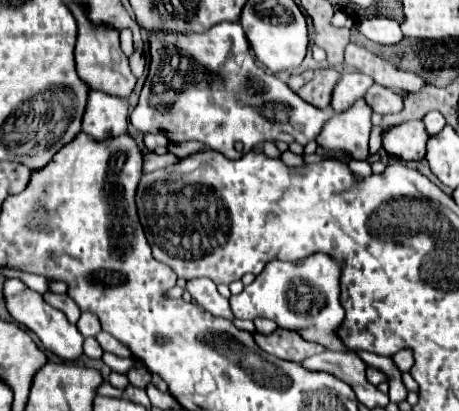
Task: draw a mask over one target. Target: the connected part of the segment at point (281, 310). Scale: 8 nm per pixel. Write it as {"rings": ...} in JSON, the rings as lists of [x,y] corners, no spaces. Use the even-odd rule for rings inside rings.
{"rings":[[[312,253],[310,257],[302,261],[270,261],[256,279],[244,287],[242,293],[230,297],[230,309],[234,317],[238,319],[256,319],[256,317],[266,317],[278,323],[278,327],[292,329],[300,333],[308,341],[316,341],[332,351],[346,351],[344,345],[340,345],[338,337],[334,337],[334,329],[340,325],[344,319],[344,309],[340,305],[340,275],[342,275],[342,263],[326,253]]]}

